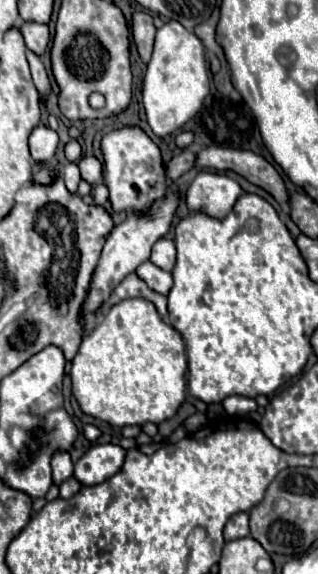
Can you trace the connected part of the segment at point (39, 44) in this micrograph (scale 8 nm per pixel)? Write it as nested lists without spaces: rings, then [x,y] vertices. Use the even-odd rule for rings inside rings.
[[[21,21],[19,25],[19,31],[25,39],[25,45],[37,53],[37,55],[43,55],[47,43],[49,43],[49,29],[45,23],[35,23],[35,21]]]

